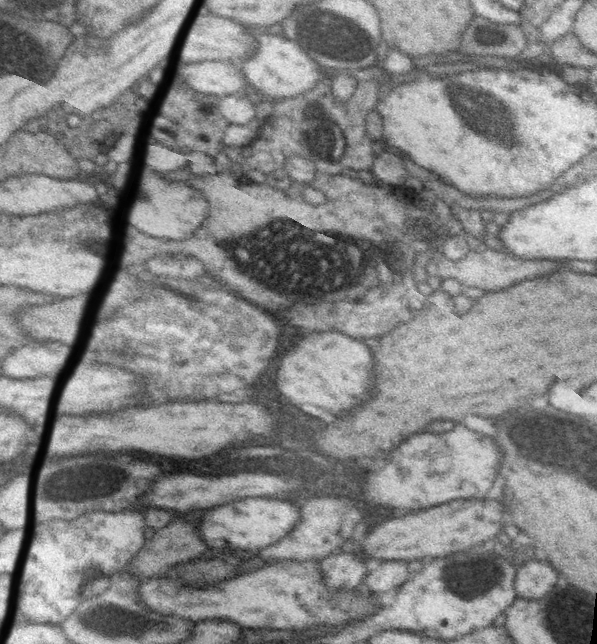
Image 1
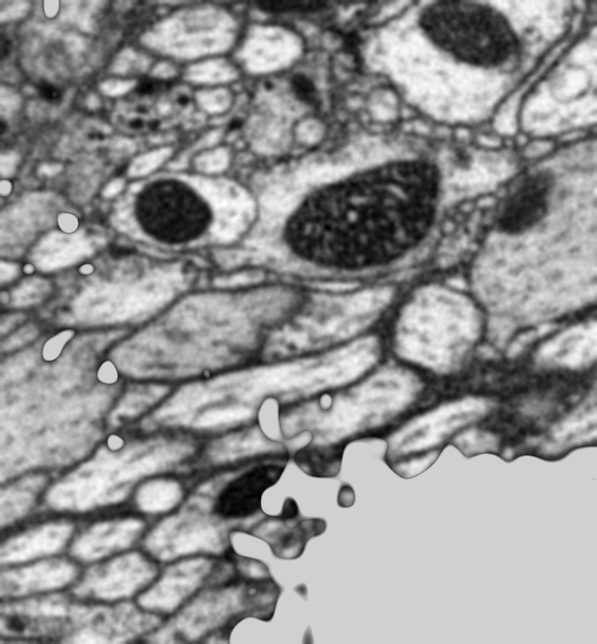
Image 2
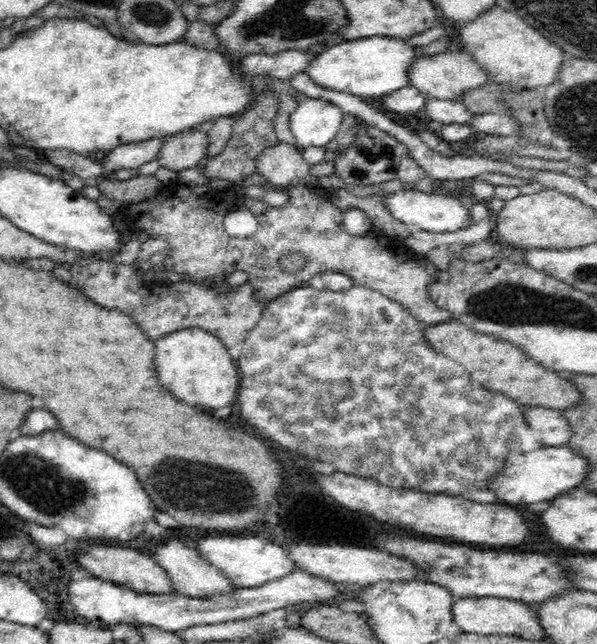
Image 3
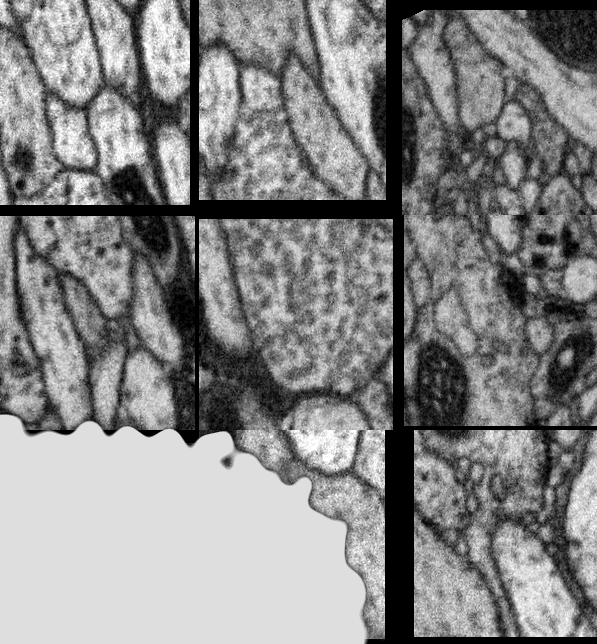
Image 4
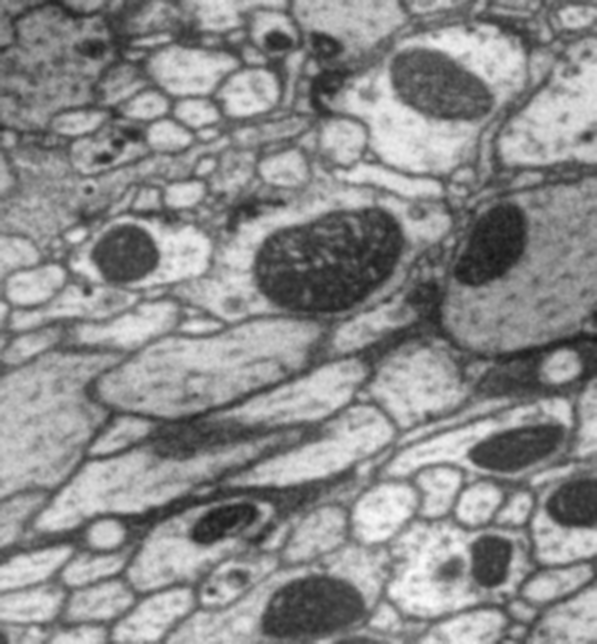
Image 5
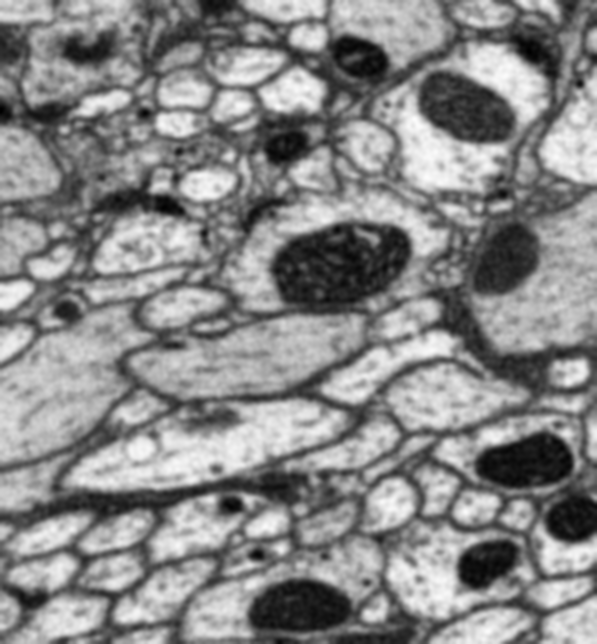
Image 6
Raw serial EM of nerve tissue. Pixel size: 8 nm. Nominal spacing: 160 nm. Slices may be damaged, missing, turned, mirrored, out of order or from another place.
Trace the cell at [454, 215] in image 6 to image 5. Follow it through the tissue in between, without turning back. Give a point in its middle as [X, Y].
[419, 189]

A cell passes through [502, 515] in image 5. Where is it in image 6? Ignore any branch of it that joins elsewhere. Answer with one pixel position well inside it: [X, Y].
[516, 517]

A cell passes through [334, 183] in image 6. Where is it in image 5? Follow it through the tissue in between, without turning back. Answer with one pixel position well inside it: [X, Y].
[288, 168]

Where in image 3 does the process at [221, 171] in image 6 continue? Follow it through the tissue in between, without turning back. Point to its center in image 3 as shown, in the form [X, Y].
[432, 212]

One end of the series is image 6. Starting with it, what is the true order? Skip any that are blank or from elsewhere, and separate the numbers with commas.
6, 5, 2, 1, 4, 3

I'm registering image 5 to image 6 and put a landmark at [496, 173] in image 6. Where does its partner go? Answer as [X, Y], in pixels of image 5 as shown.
[486, 159]

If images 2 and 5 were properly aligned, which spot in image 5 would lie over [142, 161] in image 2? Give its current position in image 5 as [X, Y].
[94, 201]

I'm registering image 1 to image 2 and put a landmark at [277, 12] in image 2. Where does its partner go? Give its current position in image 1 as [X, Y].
[328, 51]

